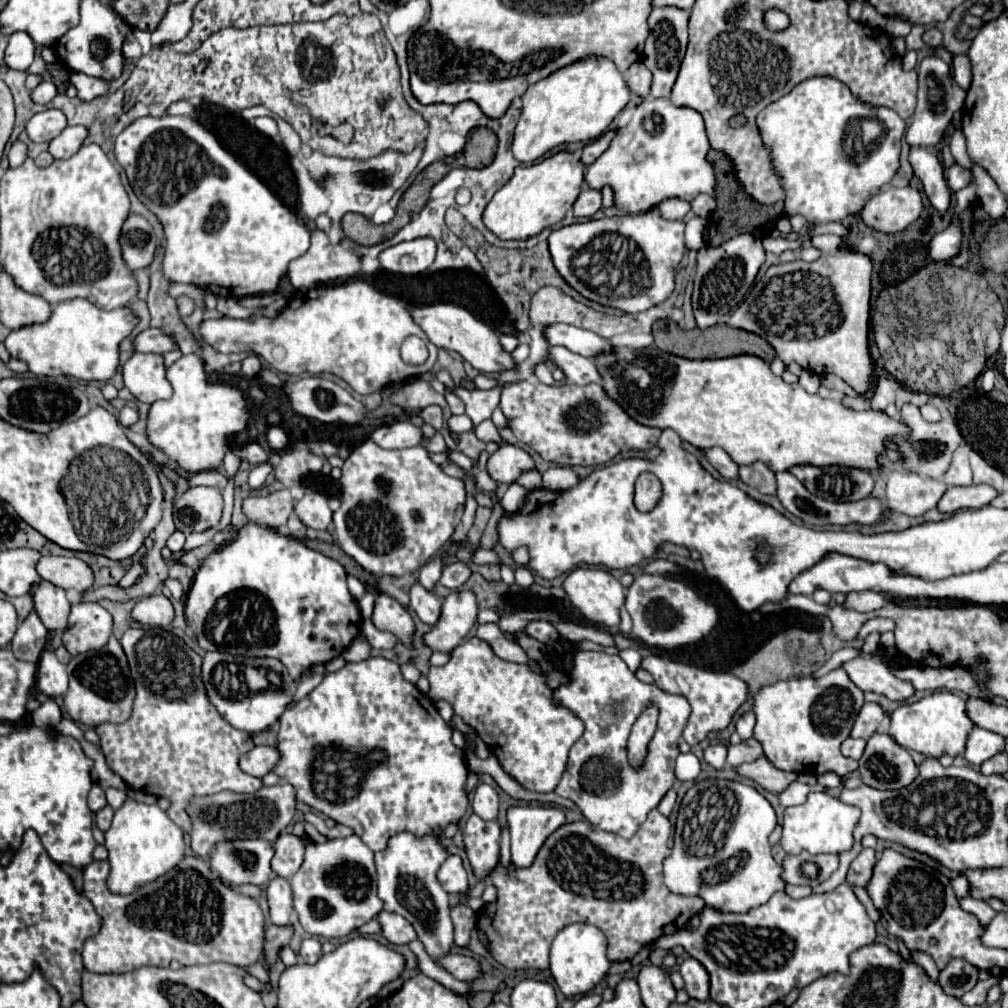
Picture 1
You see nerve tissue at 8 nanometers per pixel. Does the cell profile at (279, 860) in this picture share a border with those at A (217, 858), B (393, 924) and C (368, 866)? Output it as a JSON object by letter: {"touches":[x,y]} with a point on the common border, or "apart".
{"A":{"touches":[271,858]},"B":"apart","C":{"touches":[302,861]}}

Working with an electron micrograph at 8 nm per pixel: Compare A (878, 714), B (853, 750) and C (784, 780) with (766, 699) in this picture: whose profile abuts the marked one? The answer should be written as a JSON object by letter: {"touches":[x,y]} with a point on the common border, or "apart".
{"A":{"touches":[856,718]},"B":{"touches":[844,754]},"C":{"touches":[776,766]}}

